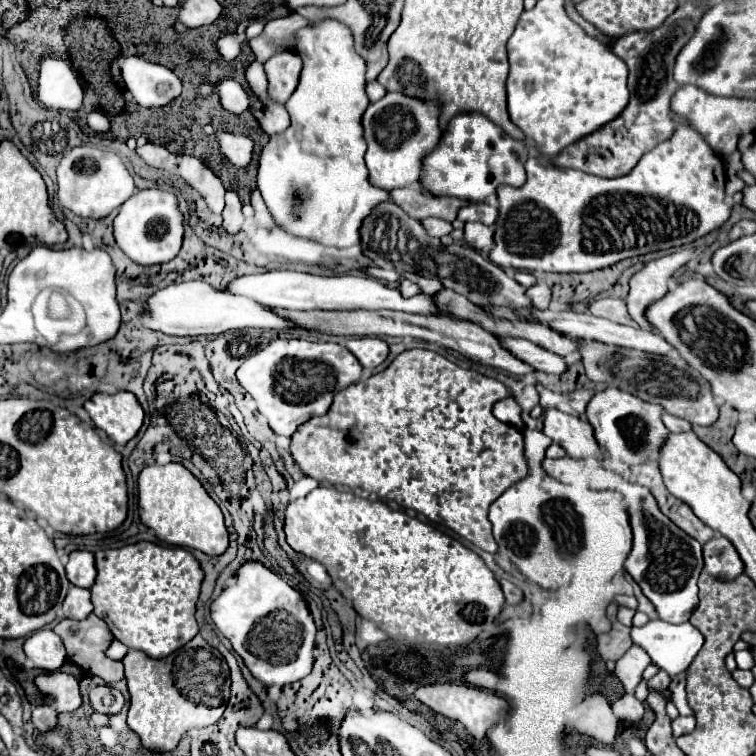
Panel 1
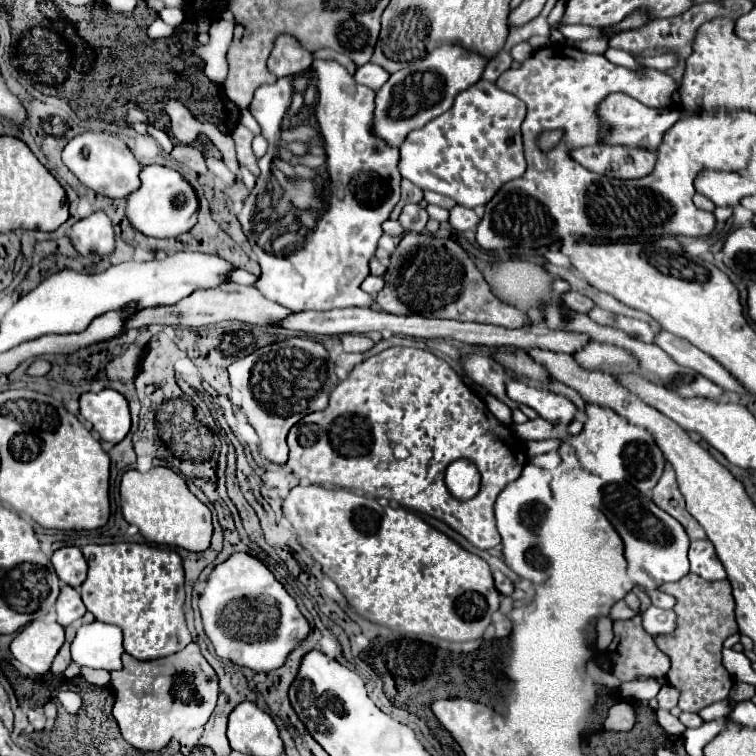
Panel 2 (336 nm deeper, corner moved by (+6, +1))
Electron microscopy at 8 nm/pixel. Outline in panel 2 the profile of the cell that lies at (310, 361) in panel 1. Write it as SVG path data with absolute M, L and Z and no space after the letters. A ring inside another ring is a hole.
M289 337L261 347L229 367L231 387L241 393L247 419L259 437L259 453L269 463L283 465L287 461L285 437L289 429L305 415L327 407L327 397L339 383L333 369L335 365L325 347L309 337ZM289 383L299 389L289 389Z

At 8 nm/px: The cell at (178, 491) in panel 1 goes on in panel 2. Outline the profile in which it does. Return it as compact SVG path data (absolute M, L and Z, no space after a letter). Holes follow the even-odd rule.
M153 467L147 473L129 469L123 473L119 497L125 521L137 525L149 543L181 547L187 551L205 551L211 545L211 511L187 489L185 479L175 471L167 467Z

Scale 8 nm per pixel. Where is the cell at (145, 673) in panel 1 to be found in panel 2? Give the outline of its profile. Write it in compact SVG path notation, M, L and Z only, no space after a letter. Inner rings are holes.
M189 643L183 651L173 653L169 657L141 661L131 655L123 655L123 669L111 673L111 685L115 689L115 705L113 705L113 717L117 719L121 727L123 739L133 745L139 751L159 751L167 747L173 733L179 729L197 729L205 725L215 709L217 703L217 673L213 667L205 661L205 657L199 651L197 643ZM189 689L191 693L185 693ZM187 695L193 695L191 701L183 701Z

